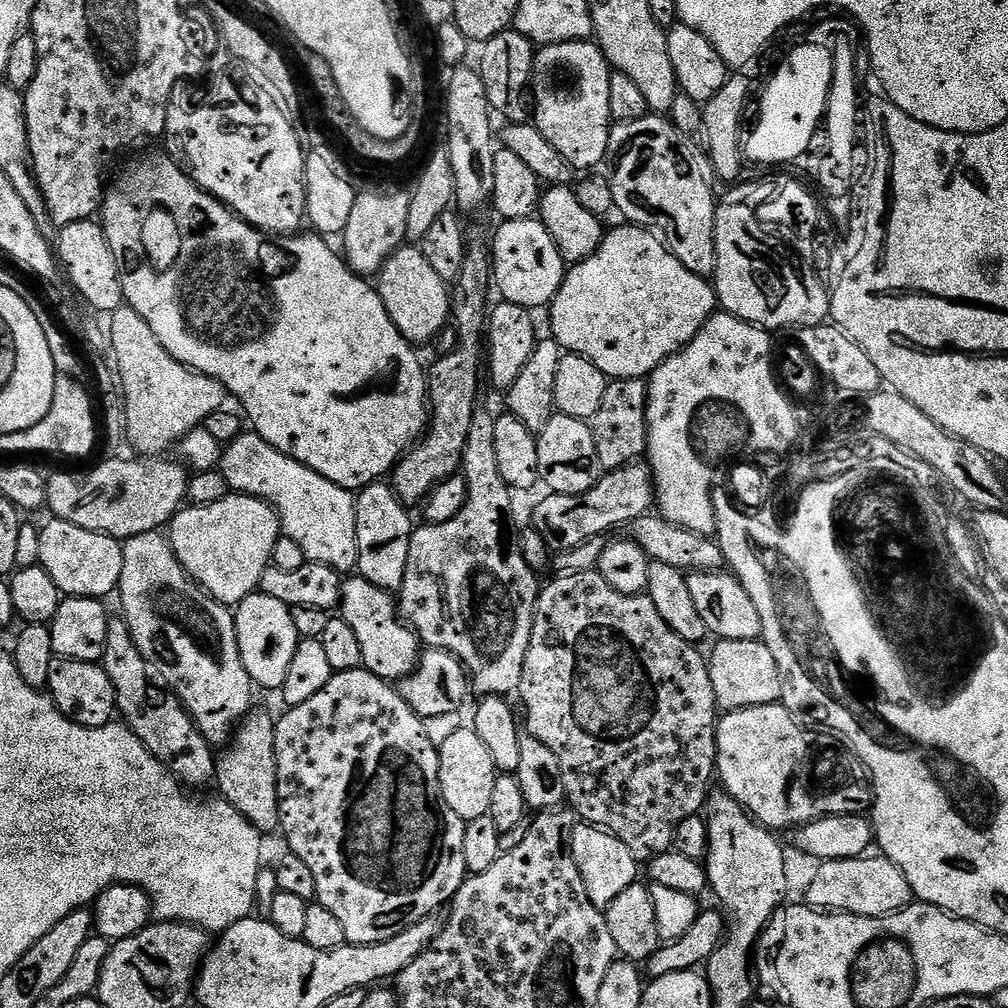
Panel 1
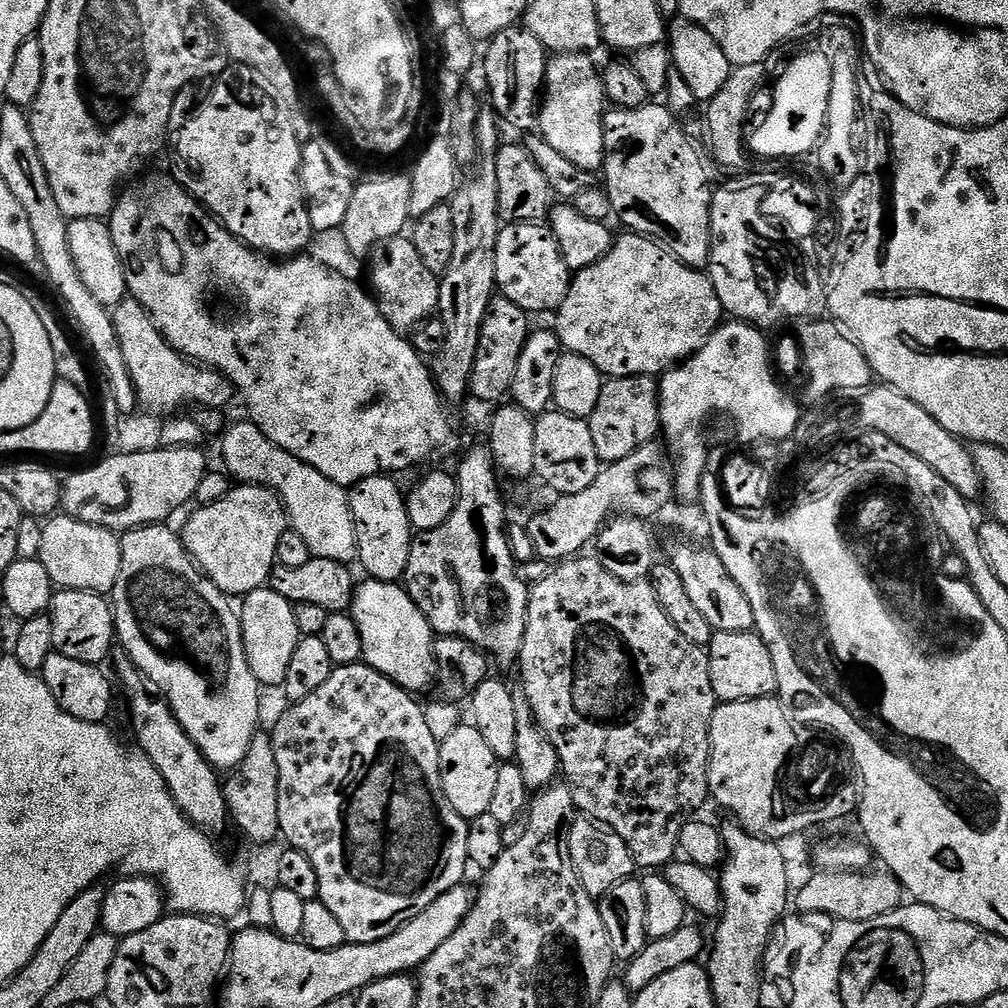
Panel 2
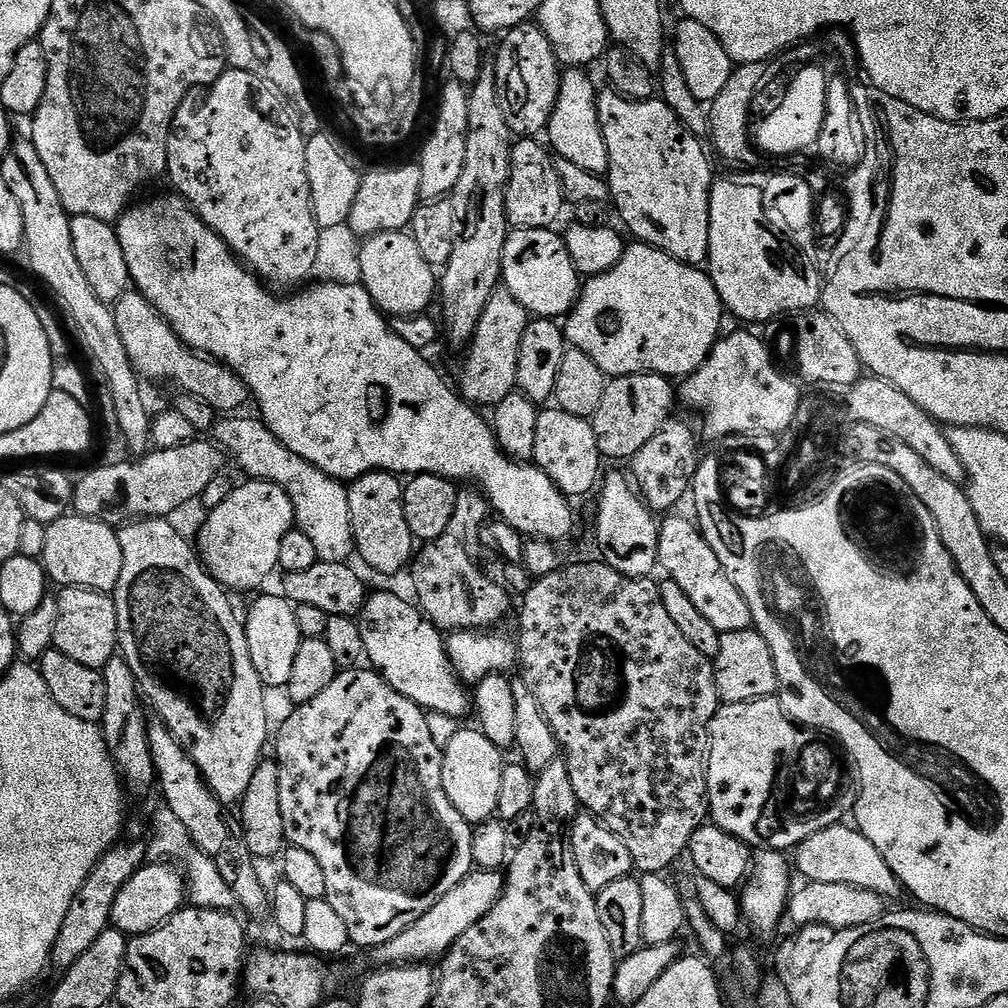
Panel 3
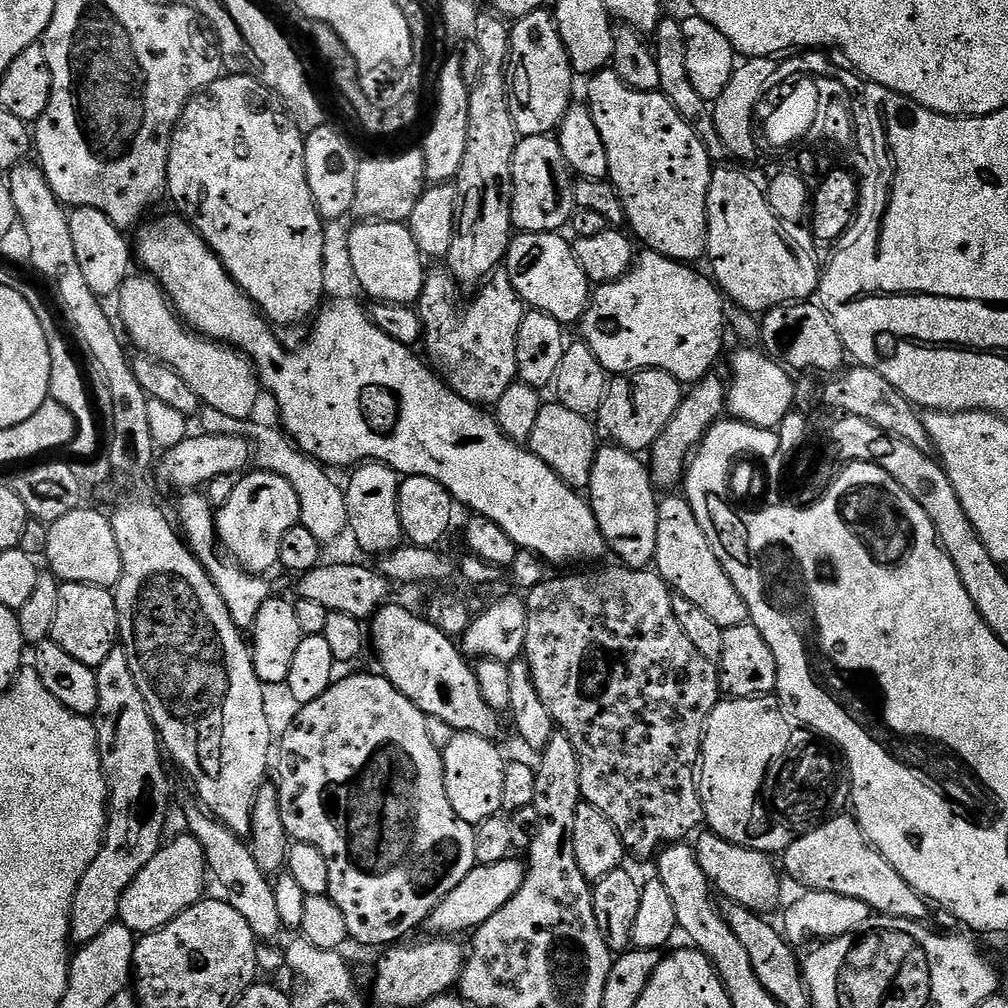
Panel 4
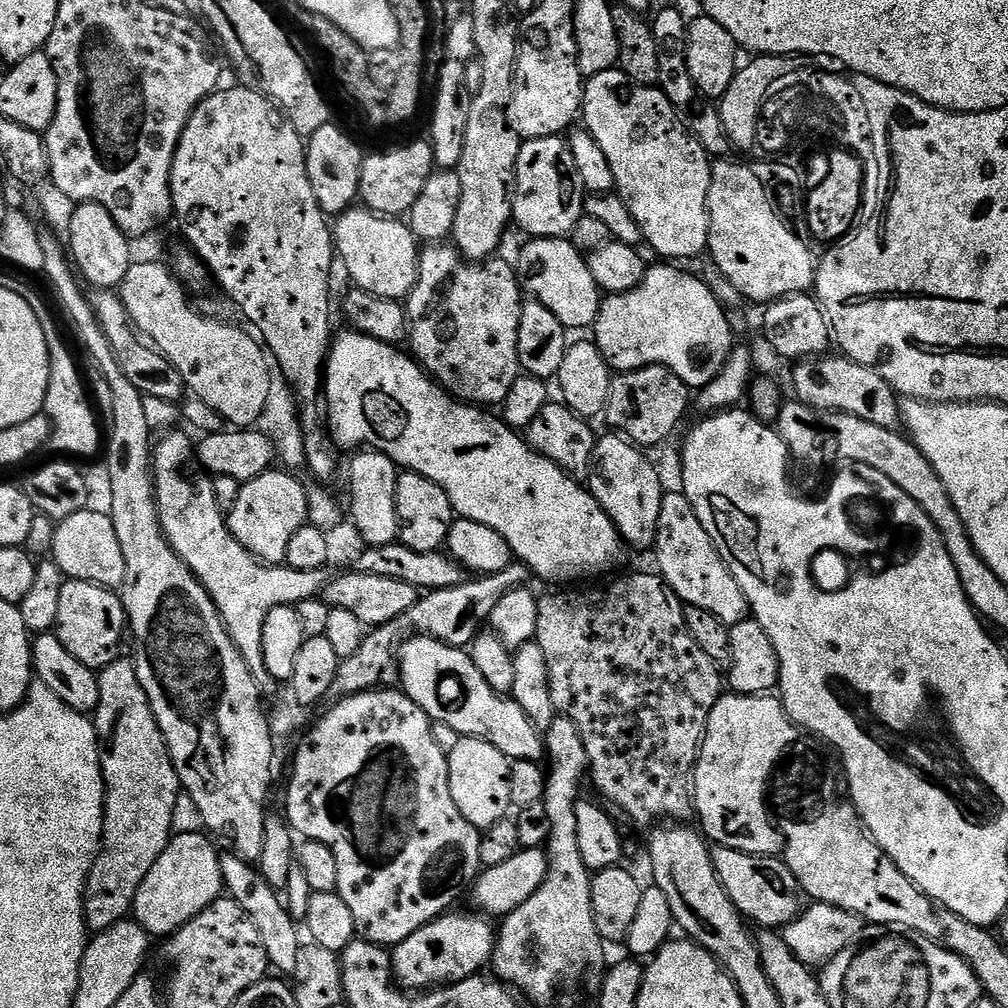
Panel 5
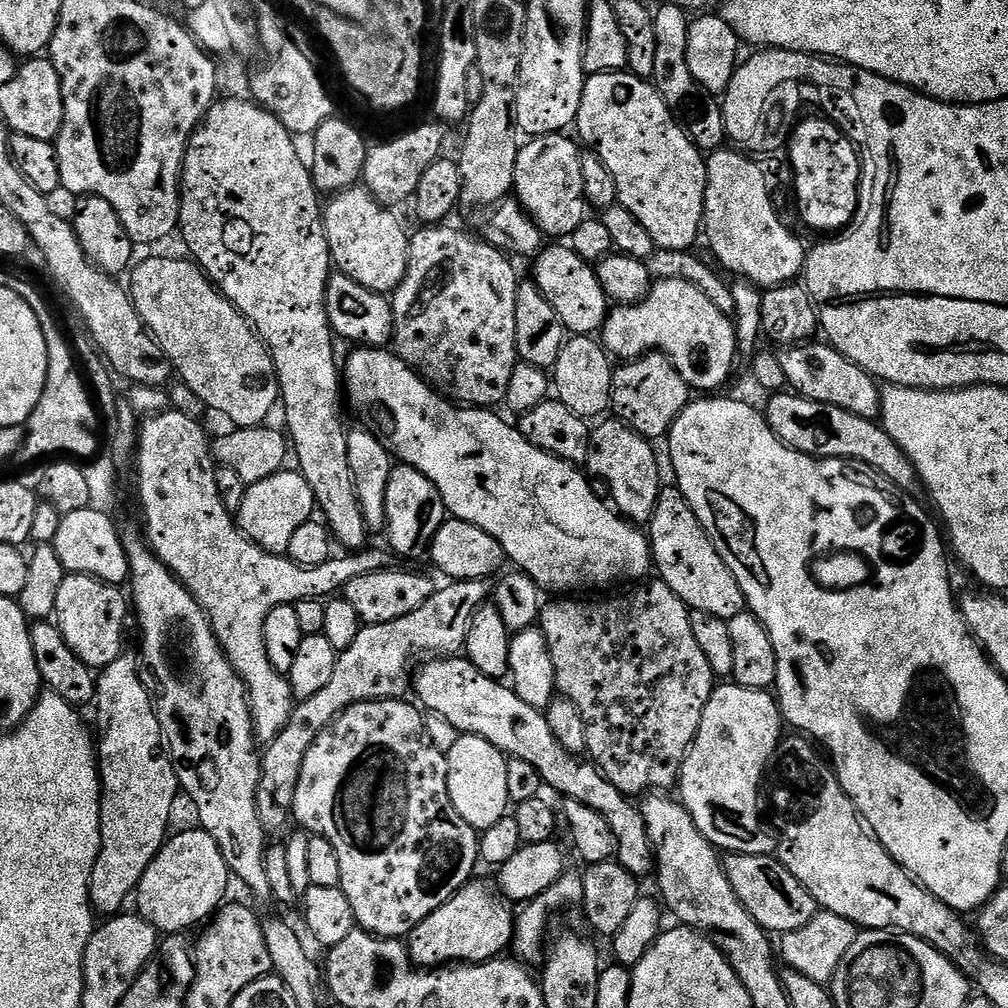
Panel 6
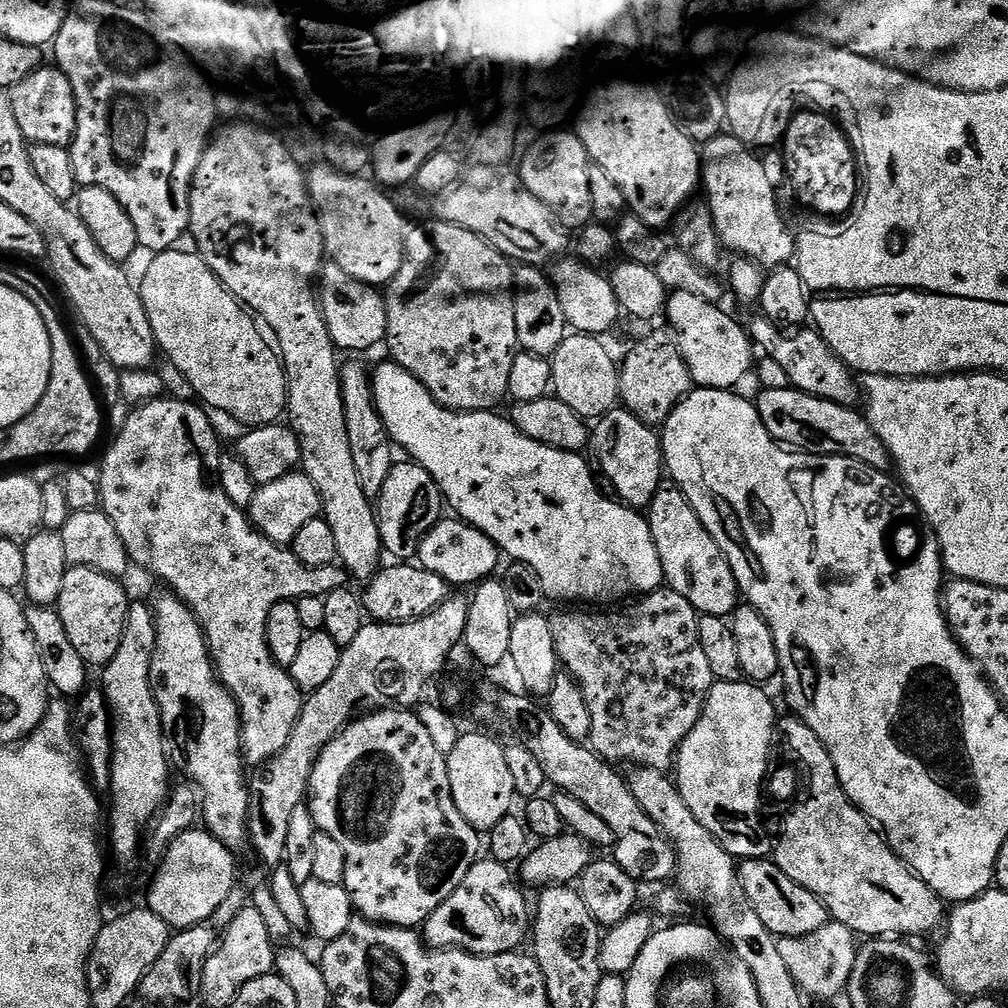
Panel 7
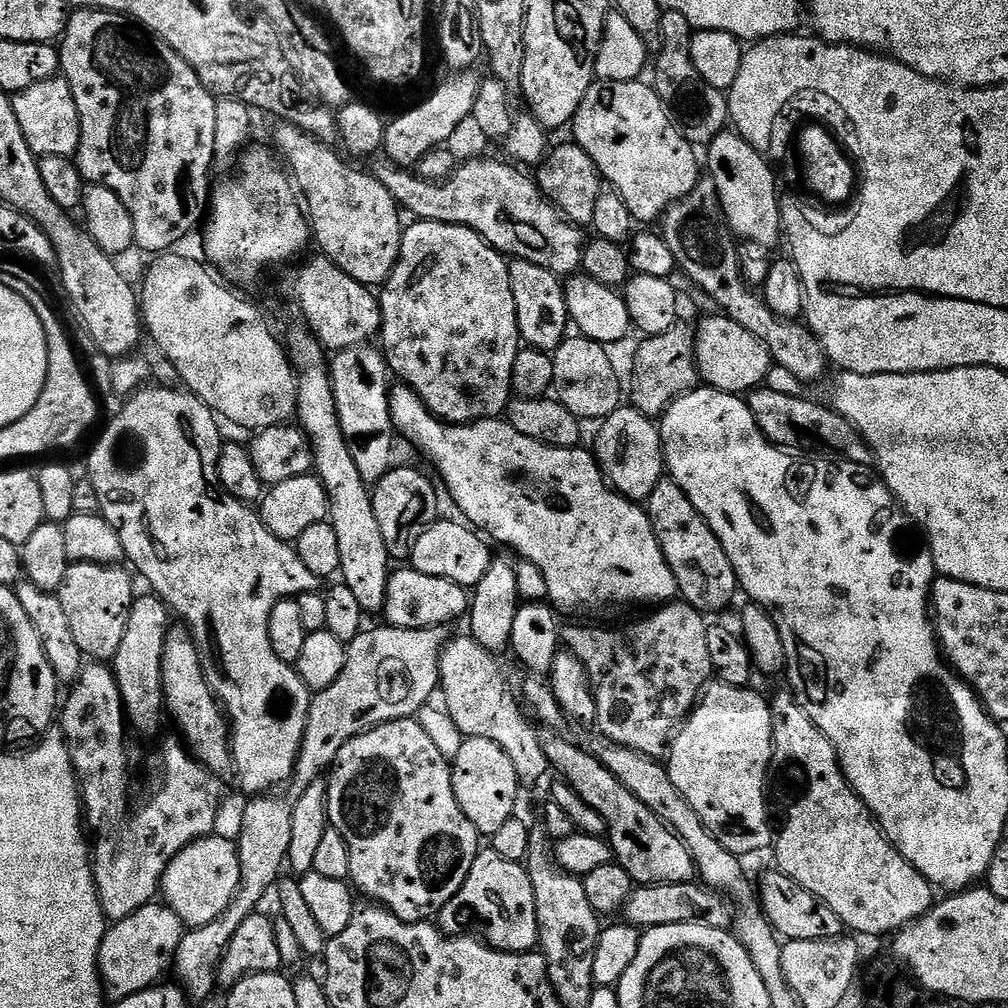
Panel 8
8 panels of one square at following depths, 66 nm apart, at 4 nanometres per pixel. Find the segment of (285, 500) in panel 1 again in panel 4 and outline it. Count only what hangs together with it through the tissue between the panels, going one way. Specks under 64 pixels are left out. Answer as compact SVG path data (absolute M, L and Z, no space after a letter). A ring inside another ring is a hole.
M210 406L205 407L198 417L199 431L205 436L242 436L254 446L254 464L259 471L278 474L294 486L294 494L298 494L300 503L300 523L318 538L318 542L331 546L340 535L349 531L348 507L344 497L345 489L340 488L327 476L325 465L313 460L301 452L291 439L279 427L271 428L268 424L255 424L255 419L235 420L226 414L218 414Z

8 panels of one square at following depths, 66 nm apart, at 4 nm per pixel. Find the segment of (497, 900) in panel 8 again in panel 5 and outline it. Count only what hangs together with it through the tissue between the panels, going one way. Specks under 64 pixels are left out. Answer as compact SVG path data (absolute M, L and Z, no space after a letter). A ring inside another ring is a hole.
M449 911L426 926L414 930L410 938L398 942L391 949L392 974L401 989L419 994L445 984L468 980L489 963L496 945L496 932L483 915Z

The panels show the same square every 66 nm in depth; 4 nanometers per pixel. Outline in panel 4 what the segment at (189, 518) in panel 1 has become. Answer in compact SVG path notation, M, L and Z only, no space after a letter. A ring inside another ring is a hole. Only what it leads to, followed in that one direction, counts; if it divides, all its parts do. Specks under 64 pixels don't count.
M252 470L236 480L230 502L216 512L216 539L219 547L244 571L268 574L280 563L278 546L282 546L286 530L298 523L300 503L298 494L294 494L294 486L278 474Z

